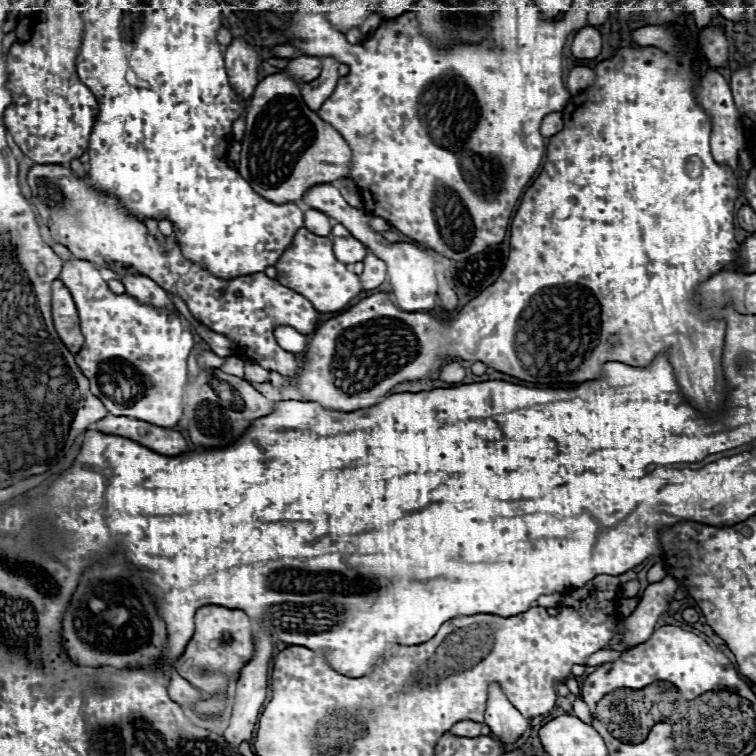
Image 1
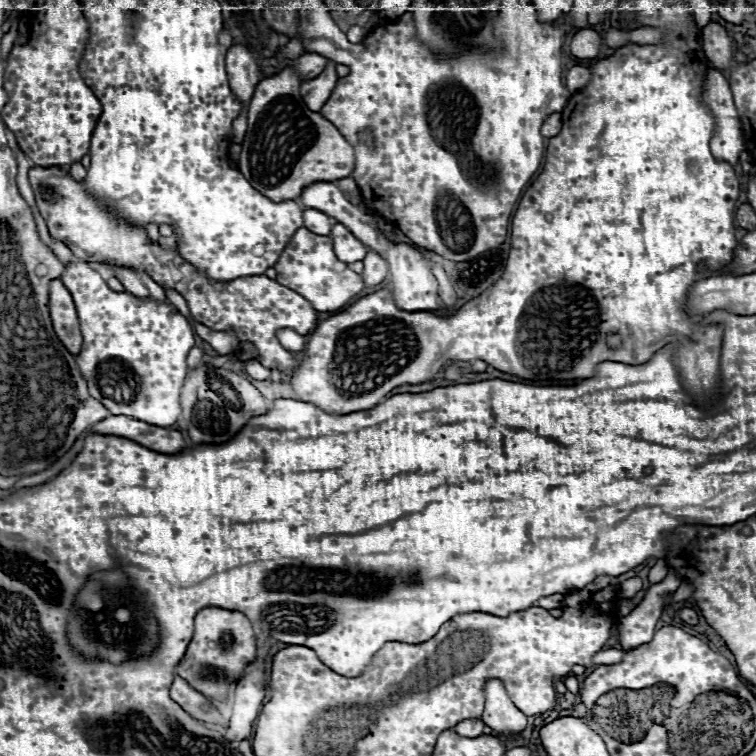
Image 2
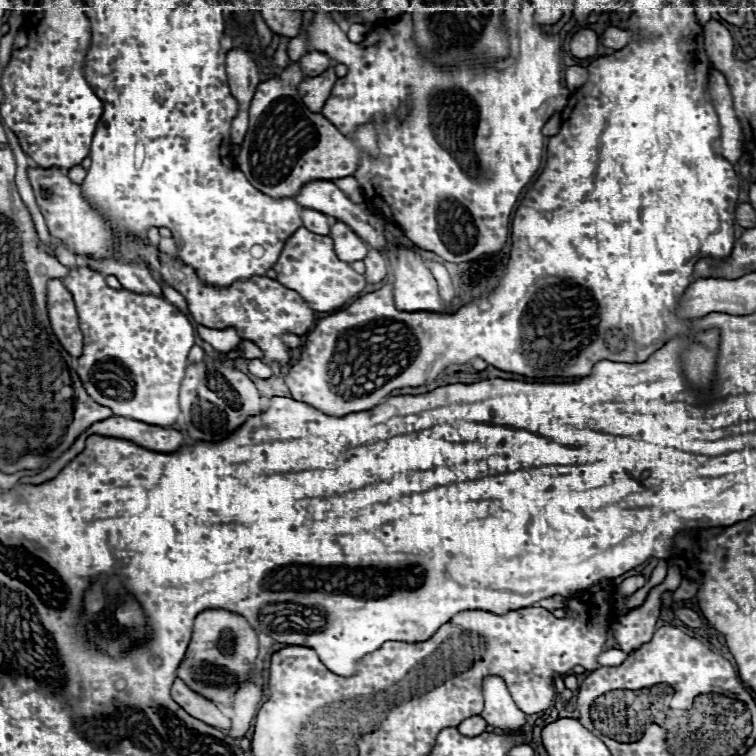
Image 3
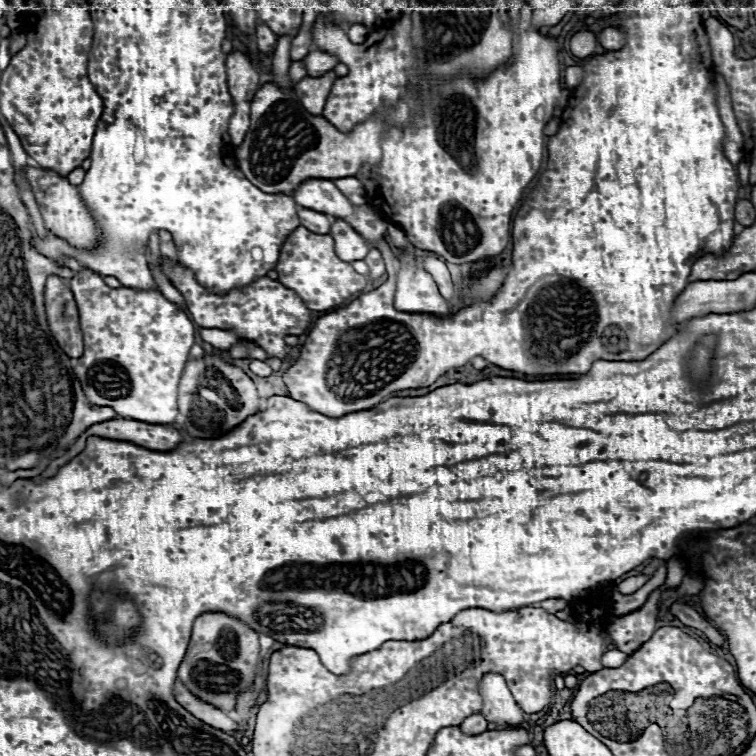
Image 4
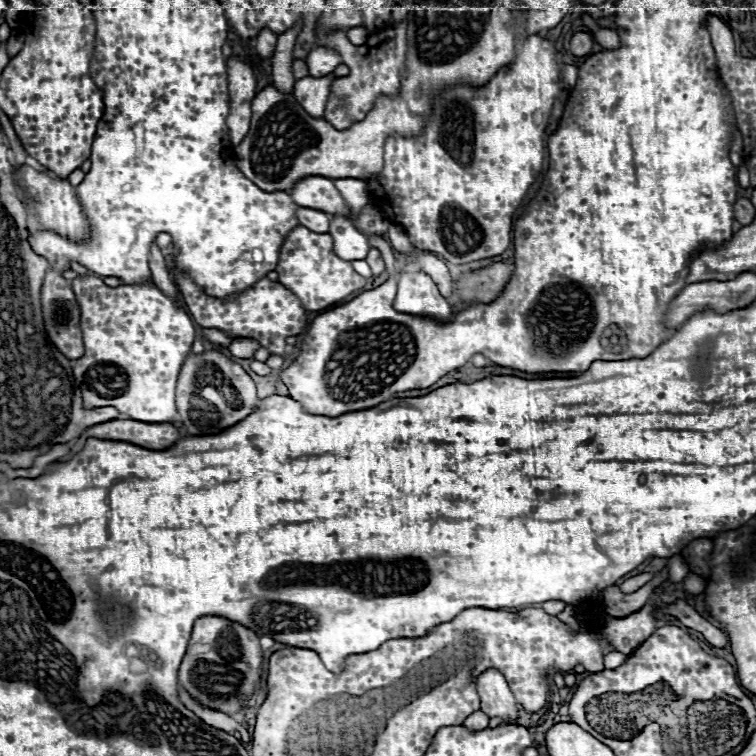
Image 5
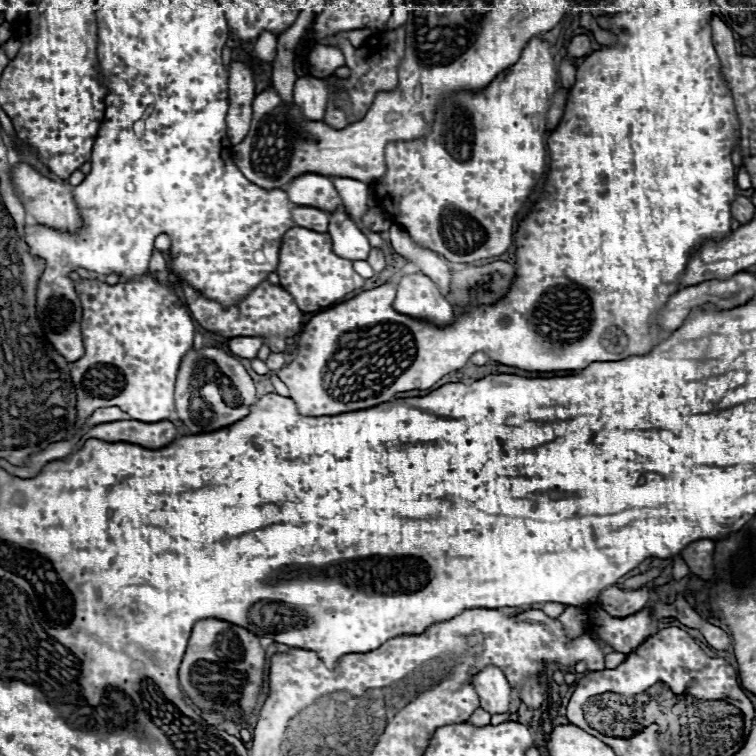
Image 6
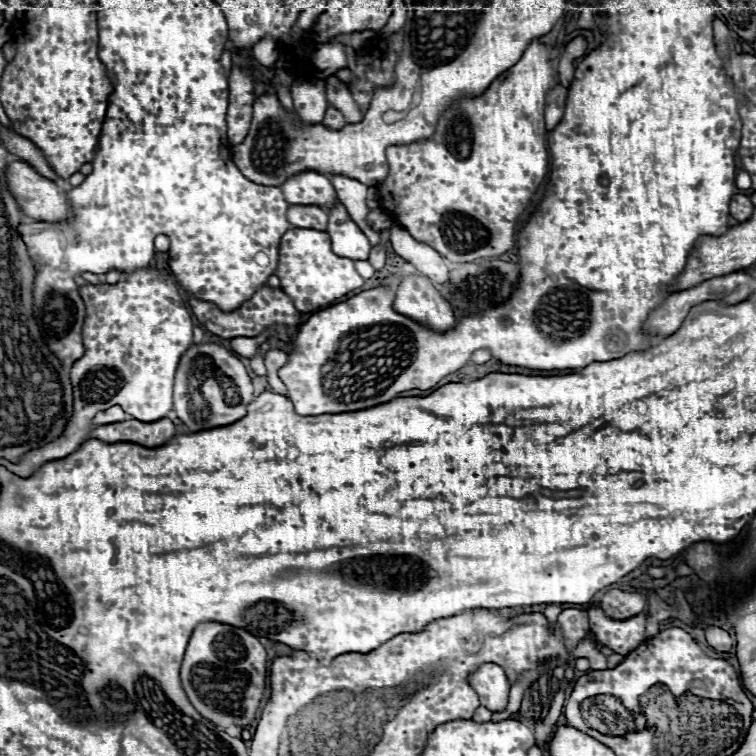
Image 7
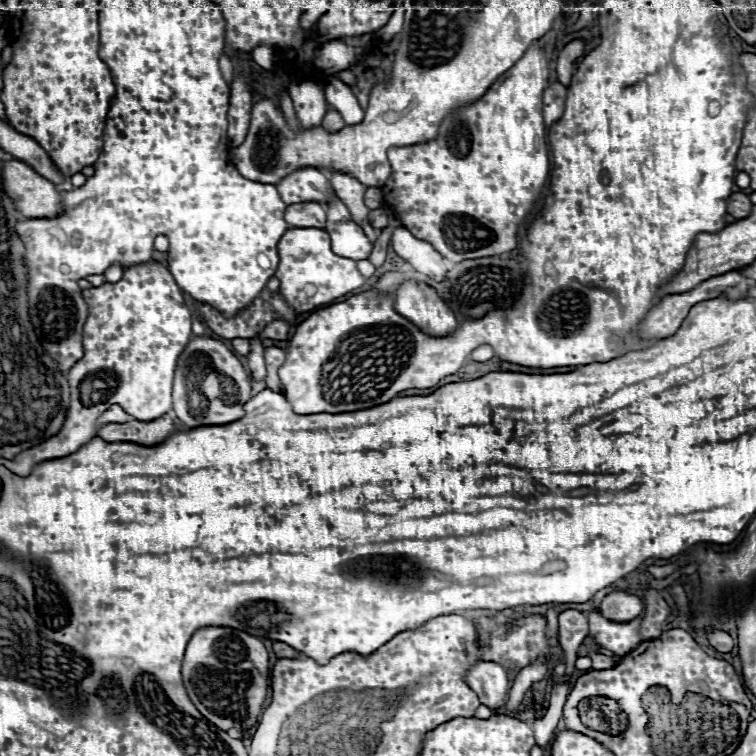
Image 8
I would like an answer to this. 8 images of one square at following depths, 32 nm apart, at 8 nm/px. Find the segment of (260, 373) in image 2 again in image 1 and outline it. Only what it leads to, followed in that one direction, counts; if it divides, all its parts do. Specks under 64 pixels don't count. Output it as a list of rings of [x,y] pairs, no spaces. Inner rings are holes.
[[[246,362],[246,368],[244,368],[246,372],[244,372],[244,378],[246,380],[250,380],[252,384],[254,382],[266,382],[266,380],[270,380],[270,370],[266,370],[266,368],[262,368],[260,364],[256,364],[256,362]]]

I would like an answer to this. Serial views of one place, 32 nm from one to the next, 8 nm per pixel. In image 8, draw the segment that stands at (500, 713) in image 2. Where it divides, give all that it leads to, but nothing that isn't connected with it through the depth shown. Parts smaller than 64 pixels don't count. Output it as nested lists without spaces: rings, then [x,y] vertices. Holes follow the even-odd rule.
[[[476,662],[464,674],[464,682],[480,696],[480,702],[488,708],[498,708],[506,702],[510,682],[506,670],[496,662]]]

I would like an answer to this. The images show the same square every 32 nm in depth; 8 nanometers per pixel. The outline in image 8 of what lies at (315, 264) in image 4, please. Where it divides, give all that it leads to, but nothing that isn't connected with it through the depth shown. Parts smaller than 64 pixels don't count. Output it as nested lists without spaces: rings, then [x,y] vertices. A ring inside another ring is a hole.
[[[290,228],[278,242],[280,264],[276,278],[280,280],[278,294],[290,304],[296,314],[310,312],[332,304],[336,298],[348,294],[364,284],[364,276],[356,268],[356,260],[342,258],[330,250],[330,236],[318,228]]]

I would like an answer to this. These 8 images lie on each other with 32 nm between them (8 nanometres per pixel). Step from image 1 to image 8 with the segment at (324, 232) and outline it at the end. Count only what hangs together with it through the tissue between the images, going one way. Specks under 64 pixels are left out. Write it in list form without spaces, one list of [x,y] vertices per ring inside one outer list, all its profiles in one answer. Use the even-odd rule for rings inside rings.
[[[318,202],[290,204],[284,212],[284,218],[290,226],[296,226],[296,228],[324,228],[326,226],[326,212],[324,212],[324,206]]]

